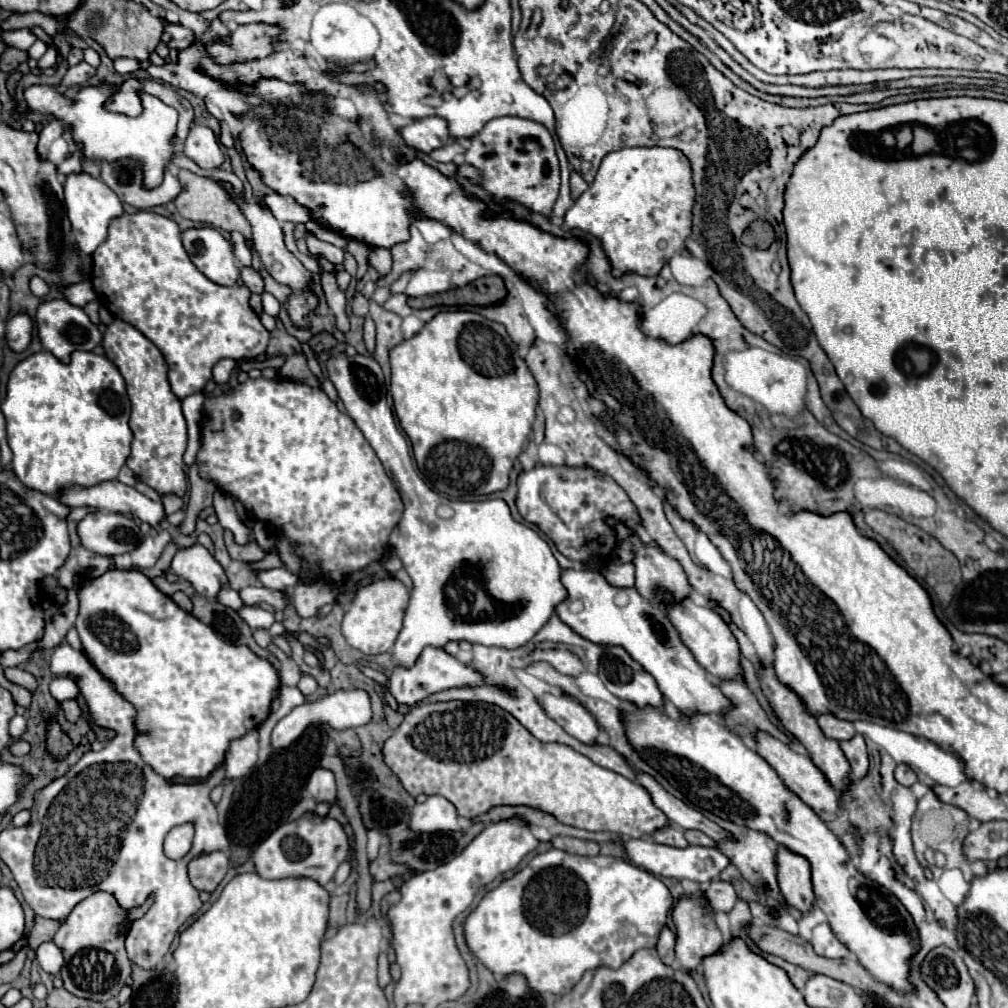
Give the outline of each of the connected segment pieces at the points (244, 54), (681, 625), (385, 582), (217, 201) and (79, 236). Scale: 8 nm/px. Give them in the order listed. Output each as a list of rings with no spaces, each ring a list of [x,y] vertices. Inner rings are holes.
[[[269,23],[239,25],[237,31],[231,33],[233,39],[231,47],[223,43],[215,43],[209,47],[209,53],[215,57],[217,63],[251,61],[251,59],[267,57],[277,49],[281,33],[283,27],[269,25]]]
[[[685,599],[681,605],[675,605],[667,609],[671,623],[679,629],[683,643],[693,651],[695,659],[707,669],[709,675],[713,675],[717,681],[735,681],[743,679],[743,669],[741,669],[741,653],[739,653],[739,643],[729,631],[727,623],[709,607],[697,605],[693,599]]]
[[[375,579],[369,585],[361,587],[341,623],[341,631],[347,643],[365,655],[379,655],[389,651],[399,635],[407,603],[409,591],[399,579]]]
[[[181,169],[177,177],[179,177],[179,183],[181,183],[183,189],[175,197],[173,203],[175,203],[181,217],[191,219],[191,221],[199,221],[199,223],[205,223],[205,225],[211,225],[211,227],[217,227],[217,229],[225,229],[225,231],[241,231],[245,237],[251,237],[249,221],[245,219],[243,211],[237,207],[235,201],[231,201],[231,197],[227,195],[227,191],[219,183],[215,183],[209,177],[195,175],[187,169]]]
[[[81,171],[67,175],[65,181],[65,207],[71,221],[71,231],[75,235],[75,241],[79,243],[81,253],[91,255],[105,239],[107,239],[107,225],[113,217],[119,217],[123,213],[123,205],[119,197],[97,177]]]

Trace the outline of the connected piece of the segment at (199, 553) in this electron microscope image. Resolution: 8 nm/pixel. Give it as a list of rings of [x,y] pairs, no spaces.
[[[199,543],[177,549],[171,561],[171,571],[177,577],[189,581],[193,589],[203,597],[215,597],[217,591],[225,585],[223,567]]]

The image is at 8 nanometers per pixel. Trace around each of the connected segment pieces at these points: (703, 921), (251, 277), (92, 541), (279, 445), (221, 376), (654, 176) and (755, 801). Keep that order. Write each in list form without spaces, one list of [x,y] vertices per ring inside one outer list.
[[[699,891],[697,895],[683,895],[677,899],[677,903],[673,905],[673,923],[675,923],[675,935],[677,935],[677,941],[675,941],[675,955],[677,955],[677,963],[683,971],[691,971],[699,965],[699,961],[705,957],[705,955],[711,955],[711,953],[717,953],[723,945],[723,937],[721,937],[721,931],[715,923],[715,913],[711,911],[709,907],[709,901],[705,899],[703,891]]]
[[[241,267],[241,279],[243,279],[243,283],[249,287],[251,293],[257,293],[257,295],[263,293],[263,287],[265,287],[263,277],[261,277],[259,271],[255,271],[253,267]]]
[[[91,511],[77,523],[81,545],[97,555],[113,557],[135,549],[141,539],[141,527],[127,515],[109,511]]]
[[[261,377],[259,379],[249,379],[247,383],[237,385],[231,395],[223,393],[221,397],[205,399],[203,415],[205,415],[205,421],[203,421],[203,429],[201,429],[201,449],[197,453],[197,463],[199,463],[201,477],[213,479],[221,491],[225,491],[227,495],[237,497],[247,507],[247,511],[253,513],[255,519],[271,521],[271,525],[277,527],[283,535],[287,535],[289,539],[295,539],[299,555],[305,557],[307,561],[321,563],[323,573],[331,581],[343,583],[343,579],[351,571],[363,569],[367,563],[377,561],[385,555],[385,551],[389,547],[389,533],[397,525],[397,521],[401,519],[401,513],[403,513],[401,497],[399,497],[395,485],[391,483],[391,479],[387,477],[379,457],[375,457],[375,451],[371,449],[371,445],[367,445],[367,439],[363,437],[363,433],[359,433],[357,425],[351,421],[349,415],[345,415],[337,409],[337,405],[323,393],[323,389],[319,389],[319,387],[313,389],[309,385],[287,381],[287,379],[283,379],[283,381],[281,379],[267,381],[267,379],[261,379]]]
[[[223,359],[223,361],[219,361],[219,363],[215,365],[215,369],[213,369],[213,379],[215,379],[215,383],[217,383],[217,385],[225,385],[225,383],[229,381],[231,371],[233,371],[235,365],[237,365],[237,363],[231,361],[231,359]]]
[[[625,147],[625,149],[619,149],[619,151],[609,153],[609,155],[603,159],[603,163],[601,163],[601,167],[599,167],[599,171],[597,171],[597,175],[595,175],[595,181],[593,181],[593,183],[589,185],[589,189],[573,203],[573,207],[565,213],[565,223],[563,223],[563,227],[565,227],[565,229],[575,229],[575,227],[579,227],[579,229],[583,229],[583,231],[587,231],[587,233],[599,237],[601,243],[603,243],[603,247],[605,247],[605,251],[607,251],[607,257],[611,259],[611,265],[613,265],[613,269],[615,269],[615,275],[625,273],[625,271],[635,271],[635,273],[639,273],[639,275],[657,275],[657,273],[661,271],[661,267],[663,267],[677,251],[681,251],[681,249],[685,247],[685,239],[691,235],[691,209],[693,209],[693,205],[695,205],[695,187],[693,187],[693,177],[691,177],[691,163],[689,163],[689,159],[687,159],[679,149],[673,149],[673,147]]]
[[[647,707],[647,709],[639,709],[637,713],[625,713],[625,719],[627,719],[627,737],[631,745],[637,749],[637,753],[669,783],[673,783],[673,787],[679,789],[697,809],[711,811],[721,819],[767,833],[779,845],[805,857],[811,863],[815,905],[823,909],[823,913],[827,915],[829,925],[837,935],[837,939],[857,955],[859,963],[877,981],[889,983],[899,991],[911,991],[911,985],[907,981],[907,971],[909,971],[907,961],[919,949],[919,937],[915,933],[911,915],[889,889],[875,885],[871,879],[863,877],[853,867],[849,853],[845,851],[843,843],[835,837],[835,833],[817,817],[817,813],[809,805],[805,805],[791,789],[785,787],[785,783],[767,765],[767,761],[761,755],[745,747],[743,741],[735,733],[727,731],[715,717],[691,717],[691,721],[687,721],[687,717],[681,717],[681,721],[675,723],[663,713],[663,709]]]

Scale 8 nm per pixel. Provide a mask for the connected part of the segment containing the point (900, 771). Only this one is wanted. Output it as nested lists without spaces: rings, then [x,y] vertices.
[[[897,765],[897,769],[895,769],[895,779],[897,779],[901,785],[907,785],[907,787],[911,787],[913,783],[917,783],[917,775],[915,775],[915,771],[913,771],[909,765]]]

